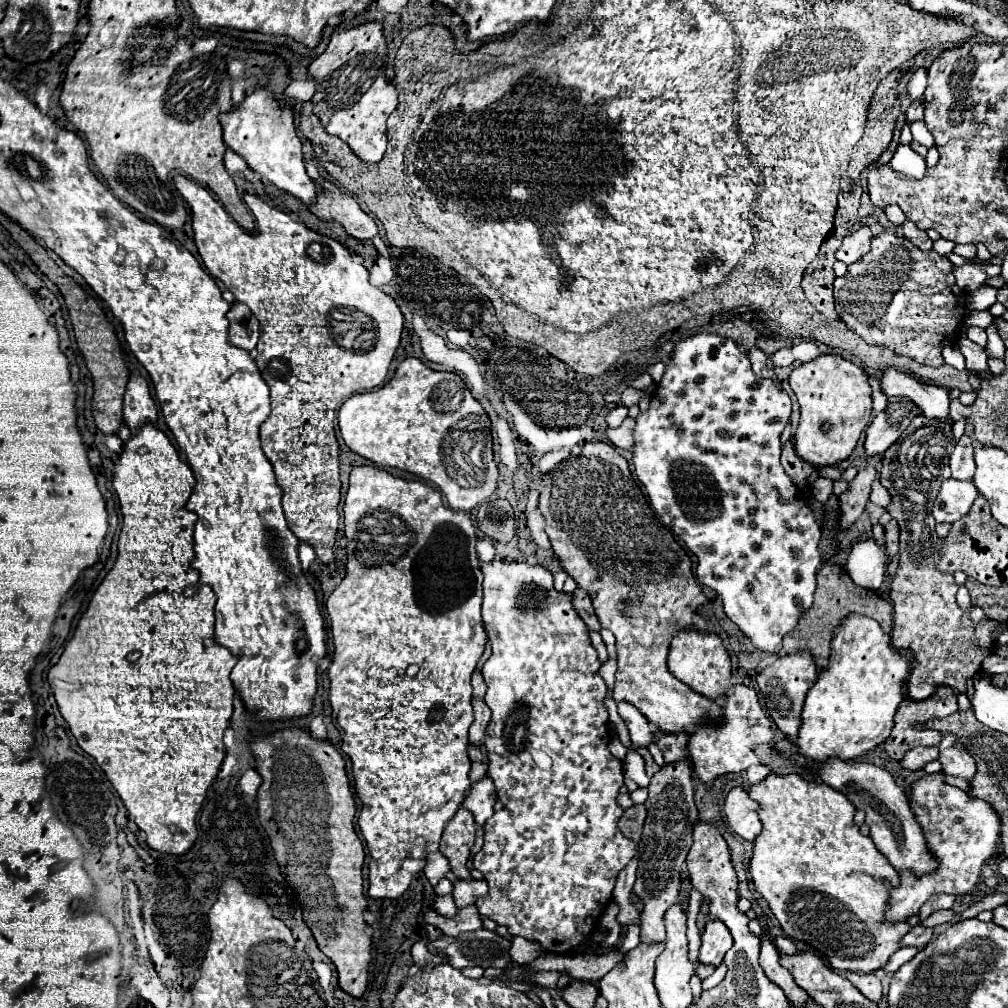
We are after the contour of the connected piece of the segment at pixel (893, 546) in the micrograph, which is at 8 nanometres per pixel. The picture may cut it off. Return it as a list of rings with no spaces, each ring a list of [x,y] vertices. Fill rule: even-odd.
[[[890,520],[886,526],[886,546],[892,554],[898,554],[898,540],[900,540],[900,526],[896,520]]]

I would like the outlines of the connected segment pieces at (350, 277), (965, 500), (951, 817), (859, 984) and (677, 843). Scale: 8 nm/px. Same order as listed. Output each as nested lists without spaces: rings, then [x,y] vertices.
[[[174,176],[174,186],[176,190],[180,192],[180,196],[190,204],[190,212],[192,212],[192,228],[194,228],[194,242],[196,242],[196,248],[198,248],[198,254],[208,270],[208,274],[216,280],[220,280],[232,294],[238,302],[246,304],[254,316],[260,320],[260,328],[262,328],[262,334],[260,334],[260,342],[256,346],[256,366],[262,374],[262,378],[266,380],[266,384],[270,386],[270,396],[272,396],[272,414],[268,416],[268,420],[260,426],[260,438],[262,438],[262,450],[264,454],[268,456],[268,460],[272,462],[274,466],[274,472],[276,472],[276,480],[278,484],[282,486],[284,490],[284,496],[282,496],[282,508],[284,508],[284,514],[286,514],[286,520],[288,520],[288,526],[294,530],[294,534],[308,542],[314,550],[316,550],[316,556],[320,558],[320,562],[328,564],[334,560],[334,538],[338,532],[338,502],[340,502],[340,478],[338,478],[338,440],[336,440],[336,432],[334,432],[334,424],[336,424],[336,416],[338,416],[338,410],[340,406],[356,392],[364,392],[364,390],[372,390],[372,388],[378,388],[384,384],[386,380],[386,374],[388,374],[388,366],[394,358],[394,352],[400,344],[400,336],[402,336],[402,328],[404,328],[404,316],[398,308],[398,304],[388,296],[384,294],[380,288],[374,288],[370,284],[370,272],[352,258],[352,254],[336,240],[328,238],[328,236],[322,236],[310,228],[306,228],[302,222],[296,222],[292,220],[286,212],[282,210],[276,210],[276,208],[270,208],[262,198],[254,196],[254,194],[244,194],[244,202],[248,204],[248,208],[252,210],[254,218],[256,218],[256,230],[254,232],[246,232],[244,228],[240,228],[232,218],[230,214],[222,208],[220,202],[216,202],[212,198],[212,194],[202,188],[200,184],[196,184],[194,180],[188,180],[186,176]]]
[[[954,478],[946,480],[938,492],[934,506],[932,506],[934,520],[950,522],[950,524],[956,522],[970,510],[976,496],[978,496],[978,490],[970,480],[966,480],[966,482],[954,480]]]
[[[944,772],[926,774],[924,778],[916,780],[908,792],[908,804],[914,818],[920,822],[928,848],[932,850],[932,854],[936,854],[940,866],[932,870],[932,874],[924,874],[924,878],[900,874],[900,886],[890,886],[890,882],[884,882],[890,894],[884,908],[884,918],[890,926],[898,922],[908,922],[912,916],[916,916],[920,906],[932,894],[972,894],[980,882],[982,866],[990,858],[994,858],[1000,840],[1000,816],[994,812],[994,808],[988,806],[988,802],[972,798],[968,796],[968,792],[950,786],[944,780]]]
[[[840,972],[844,978],[848,978],[866,998],[870,998],[872,1002],[880,1002],[882,998],[882,984],[880,978],[872,972],[872,974],[860,974],[860,972]]]
[[[688,760],[666,764],[650,778],[646,810],[648,816],[642,832],[644,852],[638,864],[634,894],[644,904],[644,910],[640,912],[640,920],[642,920],[640,940],[662,942],[666,938],[664,914],[670,906],[676,904],[678,890],[680,890],[680,868],[686,862],[686,854],[692,846],[694,822],[698,820],[698,812],[694,806],[694,784],[692,784],[692,772]]]

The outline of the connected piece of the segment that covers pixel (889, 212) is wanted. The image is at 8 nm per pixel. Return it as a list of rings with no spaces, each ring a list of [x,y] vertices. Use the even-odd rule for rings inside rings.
[[[895,204],[888,205],[886,208],[884,208],[884,212],[888,220],[890,220],[890,222],[892,222],[894,225],[900,226],[907,219],[901,208]]]

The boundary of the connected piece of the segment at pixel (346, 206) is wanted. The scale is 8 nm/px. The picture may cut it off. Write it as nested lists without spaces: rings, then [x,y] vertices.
[[[320,176],[314,180],[316,200],[310,204],[310,212],[322,220],[332,220],[344,226],[344,230],[358,240],[372,240],[378,234],[374,220],[358,206],[358,202],[344,194],[330,180]]]

